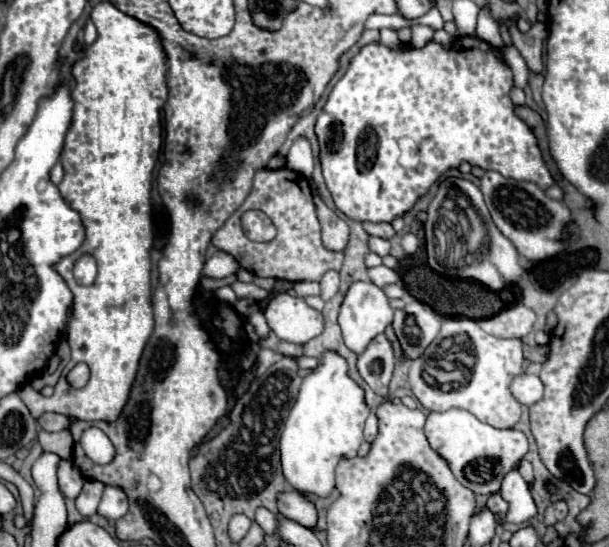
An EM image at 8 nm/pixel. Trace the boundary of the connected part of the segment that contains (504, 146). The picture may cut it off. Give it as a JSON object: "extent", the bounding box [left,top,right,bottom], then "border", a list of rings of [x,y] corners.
{"extent":[316,37,554,223],"border":[[[460,37],[452,49],[444,49],[436,43],[428,43],[424,49],[410,49],[410,51],[394,51],[384,47],[382,43],[370,43],[366,47],[362,47],[362,51],[350,61],[350,67],[346,71],[346,75],[334,85],[328,103],[324,105],[324,109],[318,115],[316,121],[316,135],[320,141],[320,163],[322,163],[322,173],[328,185],[328,191],[332,193],[332,199],[338,207],[338,211],[342,211],[344,215],[348,215],[354,221],[372,221],[372,223],[380,223],[386,221],[390,223],[394,217],[402,217],[406,211],[412,209],[412,205],[416,203],[418,197],[426,195],[430,185],[434,181],[438,181],[438,177],[450,169],[450,167],[458,167],[462,161],[468,161],[470,165],[478,165],[482,169],[494,169],[504,177],[516,179],[516,181],[530,181],[536,183],[540,189],[548,189],[550,185],[554,185],[554,179],[542,159],[538,141],[534,137],[534,133],[530,131],[530,127],[514,113],[514,103],[510,101],[510,89],[512,89],[512,71],[510,67],[498,57],[498,53],[482,39],[478,37]]]}

